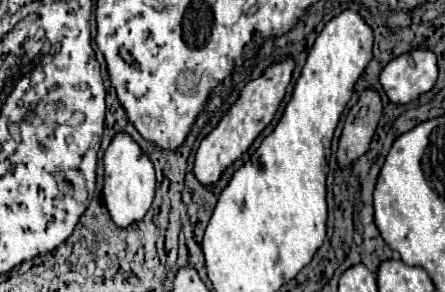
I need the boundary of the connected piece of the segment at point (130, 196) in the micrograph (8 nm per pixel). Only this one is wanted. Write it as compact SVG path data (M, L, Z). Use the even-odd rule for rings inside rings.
M118 132L110 146L104 152L104 202L112 216L112 220L126 228L132 222L138 222L144 218L144 214L150 210L154 190L156 190L156 178L154 178L154 164L152 160L142 152L140 144L126 132Z

